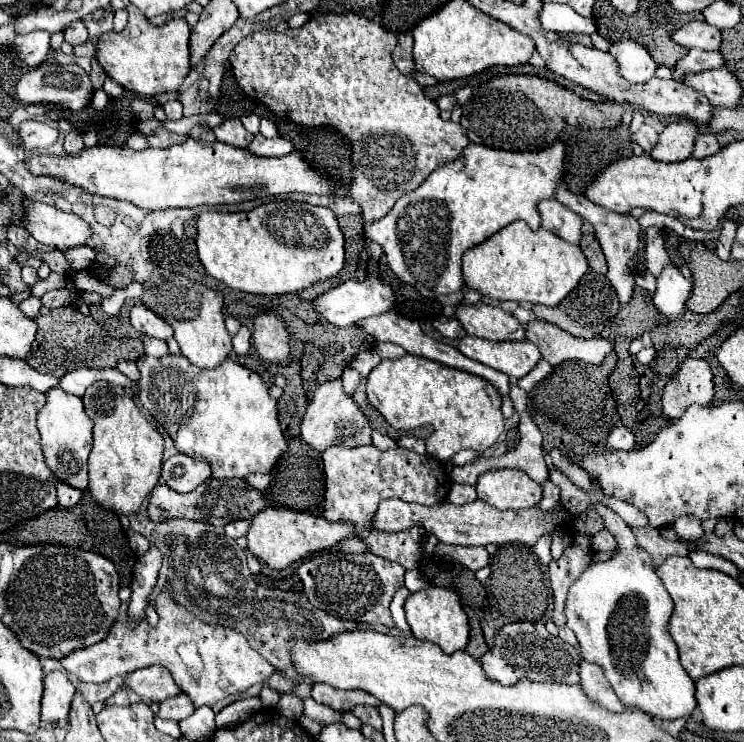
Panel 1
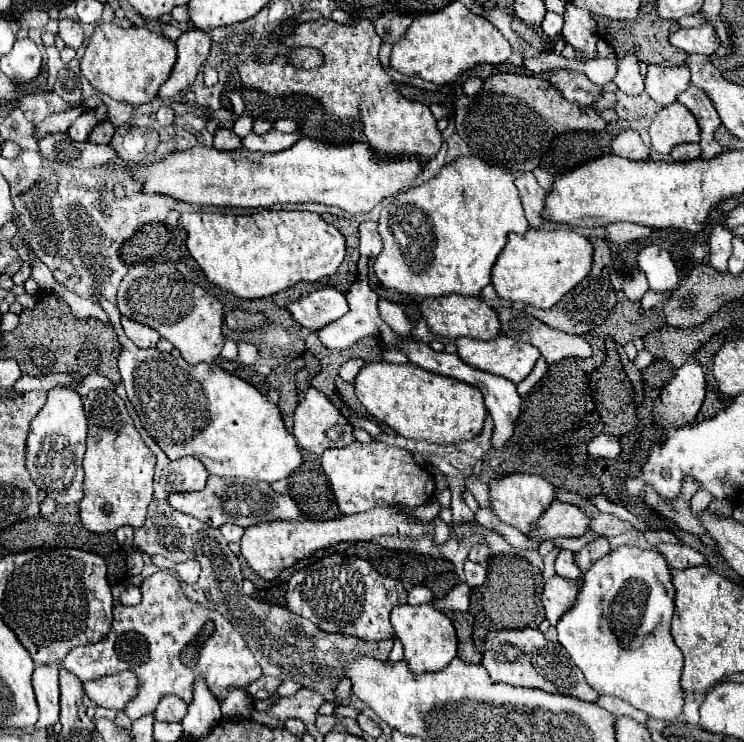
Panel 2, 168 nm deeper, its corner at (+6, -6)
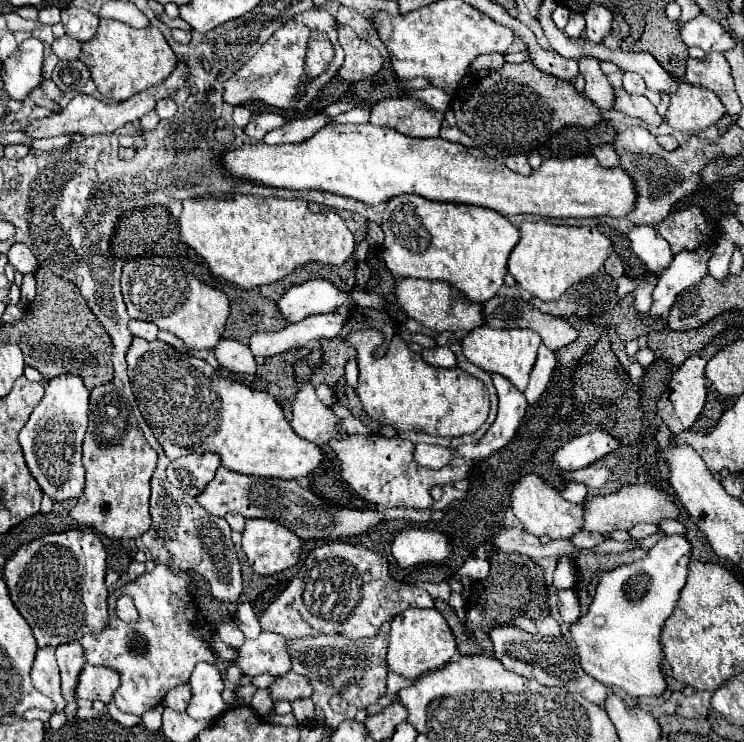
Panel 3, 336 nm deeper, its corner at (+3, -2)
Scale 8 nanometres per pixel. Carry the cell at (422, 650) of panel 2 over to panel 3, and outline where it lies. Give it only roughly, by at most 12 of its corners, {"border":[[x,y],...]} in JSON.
{"border":[[405,610],[389,632],[387,670],[417,678],[457,652],[445,618]]}

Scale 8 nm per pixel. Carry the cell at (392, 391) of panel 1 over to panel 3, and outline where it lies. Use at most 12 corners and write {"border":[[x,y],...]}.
{"border":[[353,330],[357,396],[395,430],[459,438],[489,414],[483,382],[433,368],[401,336]]}

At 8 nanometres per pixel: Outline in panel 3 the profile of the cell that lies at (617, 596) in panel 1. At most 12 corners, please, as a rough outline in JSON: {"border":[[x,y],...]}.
{"border":[[691,544],[603,572],[571,626],[583,670],[661,696],[661,628]]}

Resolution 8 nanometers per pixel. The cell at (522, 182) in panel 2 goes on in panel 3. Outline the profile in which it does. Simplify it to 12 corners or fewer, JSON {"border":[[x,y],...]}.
{"border":[[511,154],[505,166],[519,174],[531,174],[525,154]]}

